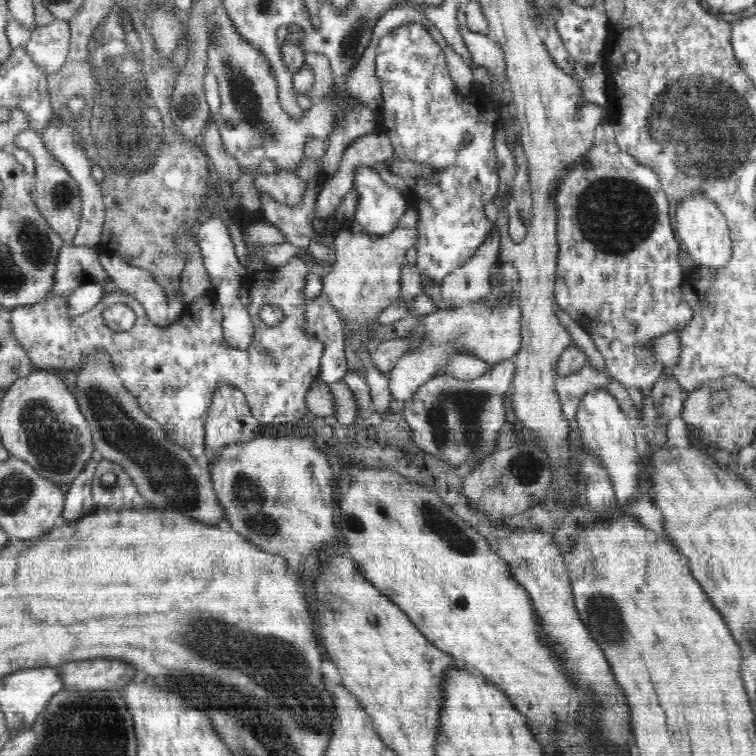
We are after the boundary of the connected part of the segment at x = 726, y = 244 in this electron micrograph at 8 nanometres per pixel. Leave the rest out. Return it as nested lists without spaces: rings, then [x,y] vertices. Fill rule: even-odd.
[[[692,193],[677,204],[674,218],[676,218],[676,234],[682,245],[685,245],[688,255],[694,259],[695,265],[719,271],[728,264],[734,253],[729,226],[724,213],[710,197],[704,197],[702,193]]]

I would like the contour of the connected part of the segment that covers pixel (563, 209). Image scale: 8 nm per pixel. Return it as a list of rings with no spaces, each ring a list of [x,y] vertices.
[[[608,120],[602,122],[600,126],[596,127],[595,137],[591,149],[584,156],[591,165],[586,170],[582,163],[576,163],[570,167],[557,182],[556,192],[553,194],[553,199],[557,210],[557,241],[558,241],[558,258],[557,258],[557,280],[555,282],[555,302],[556,306],[569,314],[574,321],[576,321],[584,331],[586,331],[593,339],[599,352],[601,352],[605,359],[606,371],[611,378],[616,382],[620,382],[625,389],[632,388],[644,395],[644,399],[651,393],[651,389],[663,374],[666,368],[659,360],[655,360],[653,352],[649,350],[649,344],[655,337],[668,334],[670,332],[680,332],[688,322],[691,322],[694,314],[691,304],[684,300],[684,293],[687,290],[686,276],[687,270],[680,267],[680,245],[674,239],[674,232],[672,231],[672,224],[670,223],[670,206],[668,205],[668,198],[663,191],[659,176],[647,166],[641,165],[636,158],[631,154],[620,150],[615,139],[613,128]]]

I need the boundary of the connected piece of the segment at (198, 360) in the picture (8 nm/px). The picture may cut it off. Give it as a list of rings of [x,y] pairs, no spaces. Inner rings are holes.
[[[292,258],[280,268],[272,268],[273,284],[264,289],[256,285],[256,278],[252,274],[243,277],[243,286],[240,292],[240,301],[244,303],[251,322],[255,329],[252,344],[247,350],[231,347],[223,338],[223,308],[217,298],[210,296],[196,308],[187,308],[178,318],[176,323],[168,327],[158,327],[148,319],[148,314],[143,306],[130,295],[121,291],[106,293],[94,308],[84,312],[80,317],[70,317],[67,314],[66,297],[52,297],[41,300],[38,303],[28,303],[11,310],[11,326],[16,340],[24,347],[34,367],[38,369],[53,369],[61,372],[76,372],[87,356],[95,350],[108,353],[112,359],[114,370],[127,392],[132,394],[138,401],[139,407],[156,422],[159,422],[172,442],[184,447],[199,461],[205,456],[205,429],[207,412],[210,408],[213,393],[219,385],[229,384],[236,386],[247,399],[252,415],[258,419],[259,424],[289,424],[301,419],[306,414],[306,394],[313,382],[318,380],[324,343],[306,335],[304,331],[303,302],[308,301],[305,297],[306,277],[310,274],[304,260]],[[112,304],[126,304],[135,312],[137,320],[125,332],[115,332],[106,326],[103,319],[104,310]],[[264,304],[275,304],[280,307],[284,314],[284,320],[270,326],[260,320],[260,310]]]

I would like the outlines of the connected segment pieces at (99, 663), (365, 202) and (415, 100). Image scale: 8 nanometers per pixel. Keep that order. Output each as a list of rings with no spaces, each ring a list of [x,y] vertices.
[[[86,660],[72,662],[60,668],[65,690],[116,690],[122,688],[134,678],[136,670],[122,662],[110,660]]]
[[[358,167],[353,175],[353,189],[358,195],[358,204],[353,214],[353,221],[360,224],[363,232],[367,232],[372,237],[387,235],[396,230],[399,227],[398,220],[408,209],[407,203],[403,199],[403,193],[386,183],[374,168]]]
[[[406,22],[404,26],[396,26],[390,32],[380,38],[376,51],[376,78],[380,81],[380,90],[382,95],[382,104],[378,110],[379,124],[377,131],[383,132],[390,138],[392,148],[396,156],[400,160],[411,160],[418,162],[421,165],[433,166],[433,168],[440,169],[440,172],[434,171],[425,177],[418,177],[415,180],[414,194],[416,194],[417,211],[419,219],[415,224],[417,230],[417,241],[415,244],[417,255],[416,267],[418,272],[426,274],[432,281],[439,284],[446,276],[449,276],[455,269],[463,266],[474,256],[474,252],[484,242],[486,235],[495,227],[488,217],[484,214],[483,208],[486,204],[494,202],[494,198],[498,196],[499,190],[499,174],[496,166],[496,149],[494,149],[494,130],[499,125],[499,116],[501,110],[501,102],[496,100],[493,95],[488,95],[484,90],[477,86],[476,83],[469,89],[468,95],[461,95],[456,90],[456,85],[448,74],[448,65],[445,60],[445,55],[441,50],[441,46],[432,38],[432,35],[418,22]]]

